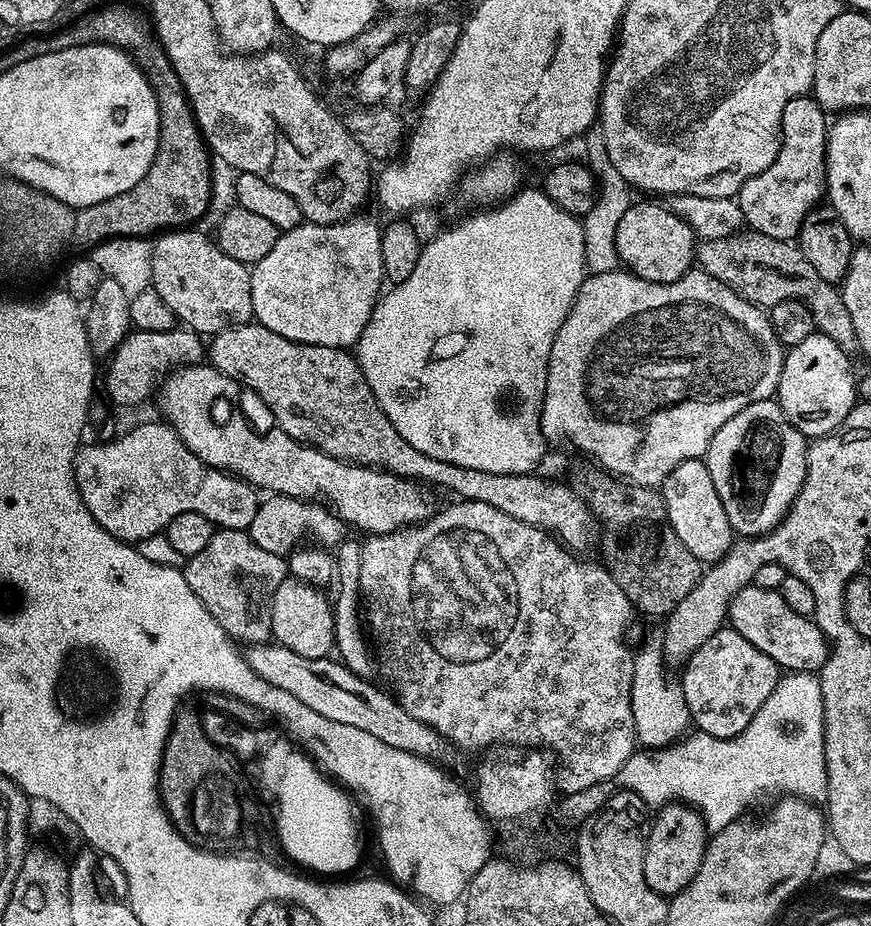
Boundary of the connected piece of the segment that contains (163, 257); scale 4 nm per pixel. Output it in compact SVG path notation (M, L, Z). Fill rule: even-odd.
M168 230L155 237L152 289L170 306L177 321L194 332L215 334L249 323L253 319L249 265L238 262L238 258L230 258L211 235L192 231L196 230Z

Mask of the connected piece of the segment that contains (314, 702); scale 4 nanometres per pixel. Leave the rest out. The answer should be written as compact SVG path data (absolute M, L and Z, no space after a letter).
M275 642L253 644L247 649L246 655L248 664L254 674L258 674L258 678L266 678L266 682L294 694L294 698L301 699L306 706L310 706L310 710L322 714L322 718L366 730L366 734L382 738L386 746L394 746L394 750L406 750L423 760L439 761L439 756L446 749L444 737L426 726L426 722L418 722L416 718L406 714L395 696L383 687L375 688L371 679L354 674L339 659L328 656L302 658L302 654L294 654L294 650Z

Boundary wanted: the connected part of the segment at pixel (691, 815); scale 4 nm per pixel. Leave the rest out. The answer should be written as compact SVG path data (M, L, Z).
M669 802L659 809L652 829L646 833L644 845L644 873L646 886L665 898L676 896L698 874L710 833L704 826L704 817L686 804Z

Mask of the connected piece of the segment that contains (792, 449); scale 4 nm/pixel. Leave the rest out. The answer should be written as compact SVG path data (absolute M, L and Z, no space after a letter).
M775 399L746 406L714 434L706 463L733 533L747 538L777 528L804 485L808 445L809 441L788 421Z

